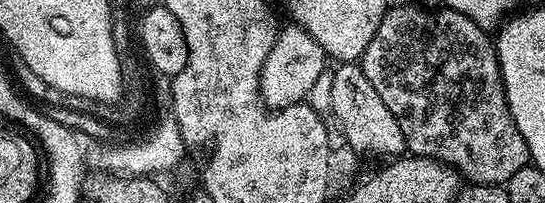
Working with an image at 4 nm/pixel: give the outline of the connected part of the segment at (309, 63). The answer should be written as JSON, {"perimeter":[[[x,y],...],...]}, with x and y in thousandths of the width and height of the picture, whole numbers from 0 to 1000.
{"perimeter":[[[527,118],[514,143],[508,197],[501,217],[501,256],[486,296],[475,399],[475,468],[483,478],[483,517],[492,542],[521,542],[543,522],[565,478],[582,384],[604,325],[604,291],[589,217],[560,158],[560,138]]]}

